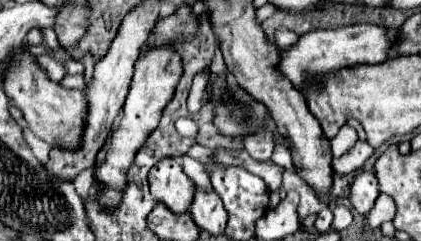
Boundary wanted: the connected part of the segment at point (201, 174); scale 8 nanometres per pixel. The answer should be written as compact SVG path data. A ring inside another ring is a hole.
M181 157L179 159L181 161L181 165L183 165L183 169L185 169L185 173L197 183L197 187L201 187L201 189L211 189L211 179L209 179L209 171L207 171L207 167L201 163L201 161L197 161L197 159L191 159L191 157Z

